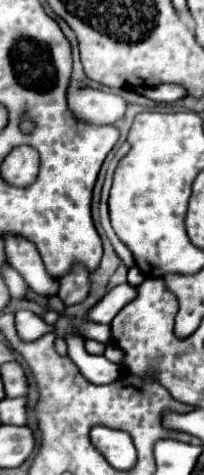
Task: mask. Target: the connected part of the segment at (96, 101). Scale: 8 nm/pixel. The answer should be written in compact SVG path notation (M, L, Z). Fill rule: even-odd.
M90 87L80 89L78 93L70 93L68 103L74 115L86 123L114 123L126 111L126 101L120 95Z

